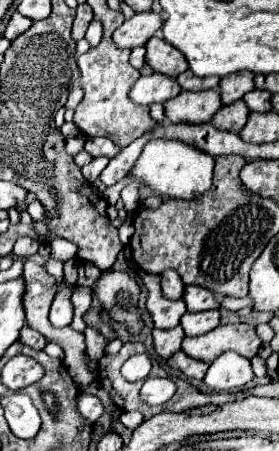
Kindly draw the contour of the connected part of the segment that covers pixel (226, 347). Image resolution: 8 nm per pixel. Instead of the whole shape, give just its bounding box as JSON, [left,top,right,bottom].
[181,323,261,363]

